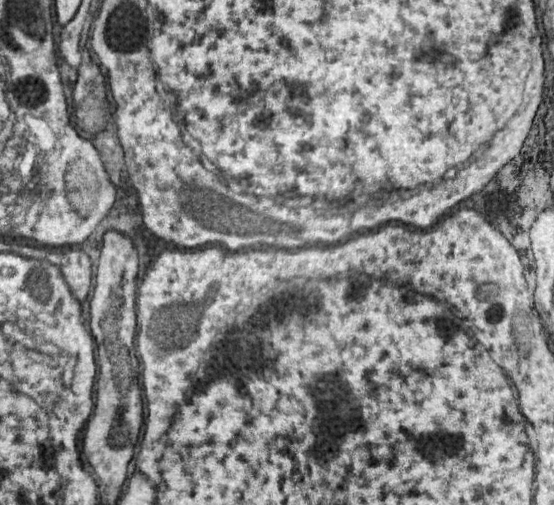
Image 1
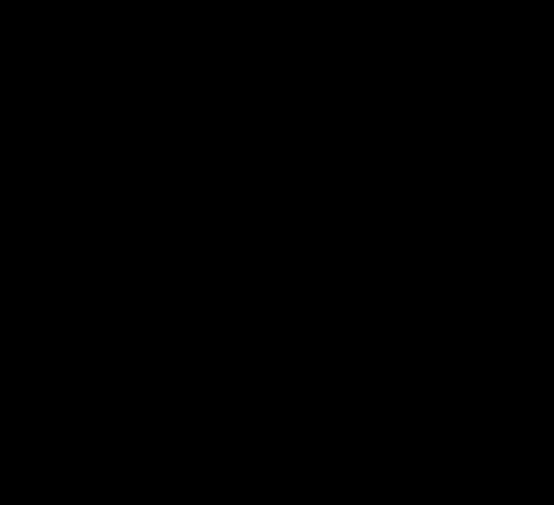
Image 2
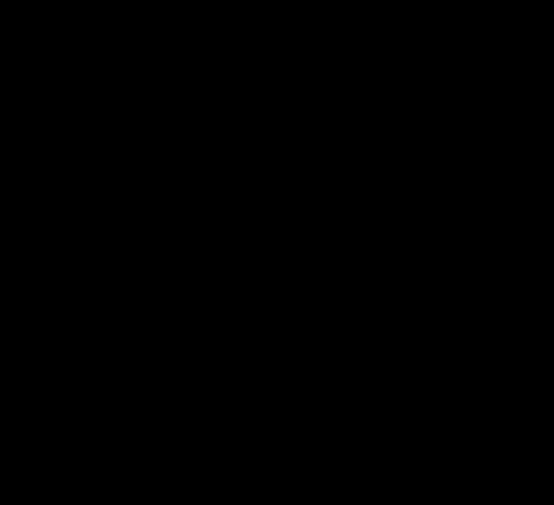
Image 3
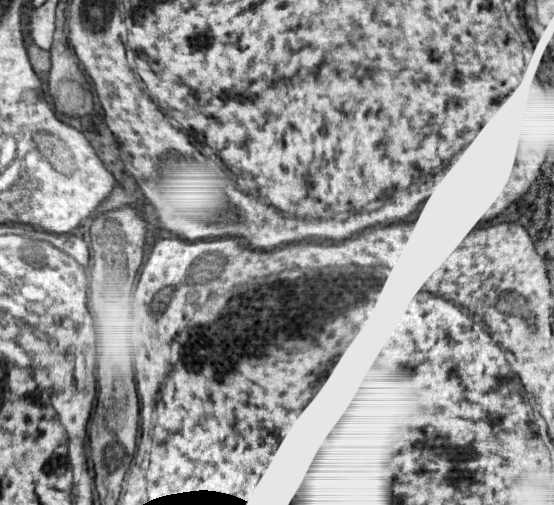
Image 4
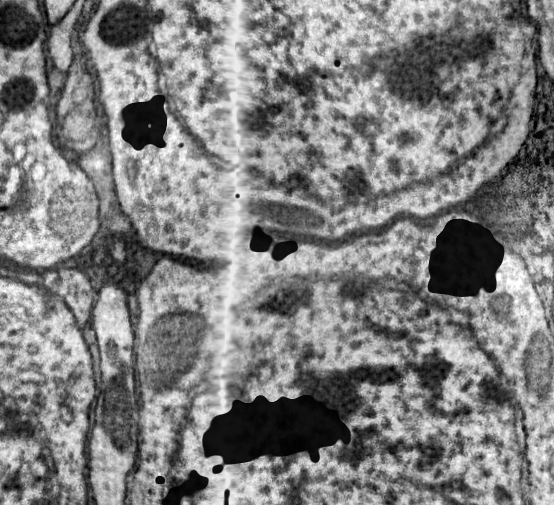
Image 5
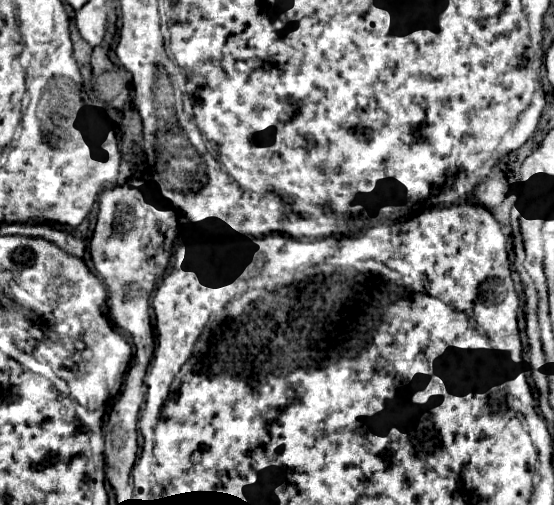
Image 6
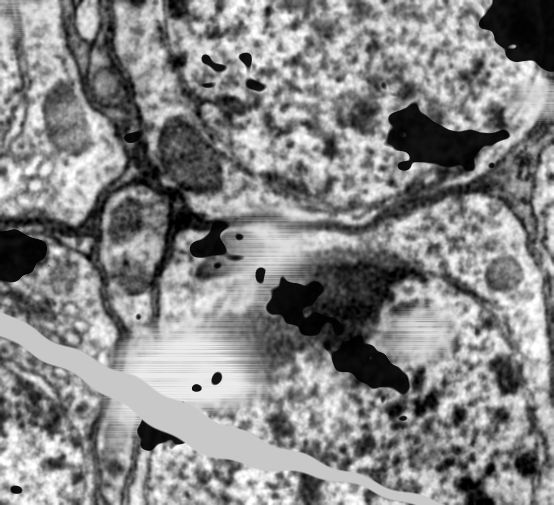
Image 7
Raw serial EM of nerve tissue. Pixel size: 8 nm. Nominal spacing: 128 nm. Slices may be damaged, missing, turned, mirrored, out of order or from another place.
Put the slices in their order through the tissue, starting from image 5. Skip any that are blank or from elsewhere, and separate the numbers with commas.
5, 1, 4, 7, 6

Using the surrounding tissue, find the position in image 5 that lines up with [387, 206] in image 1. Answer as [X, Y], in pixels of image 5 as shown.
[391, 205]

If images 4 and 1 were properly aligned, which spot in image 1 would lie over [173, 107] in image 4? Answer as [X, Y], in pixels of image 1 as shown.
[187, 109]

